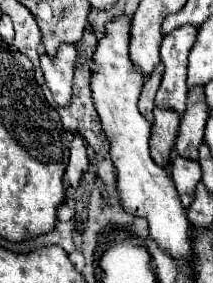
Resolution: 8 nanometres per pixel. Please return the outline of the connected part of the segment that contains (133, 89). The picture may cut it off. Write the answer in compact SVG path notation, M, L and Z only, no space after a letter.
M117 17L107 23L105 37L97 45L97 53L93 55L93 103L99 113L103 131L111 143L111 159L117 167L117 189L121 197L121 205L133 217L145 217L149 221L149 231L153 241L165 251L169 257L181 263L191 263L195 257L193 239L189 235L189 219L181 199L177 197L177 189L169 171L161 169L153 163L149 155L149 137L151 125L137 109L137 99L143 87L143 73L137 69L129 55L129 25L127 17Z

